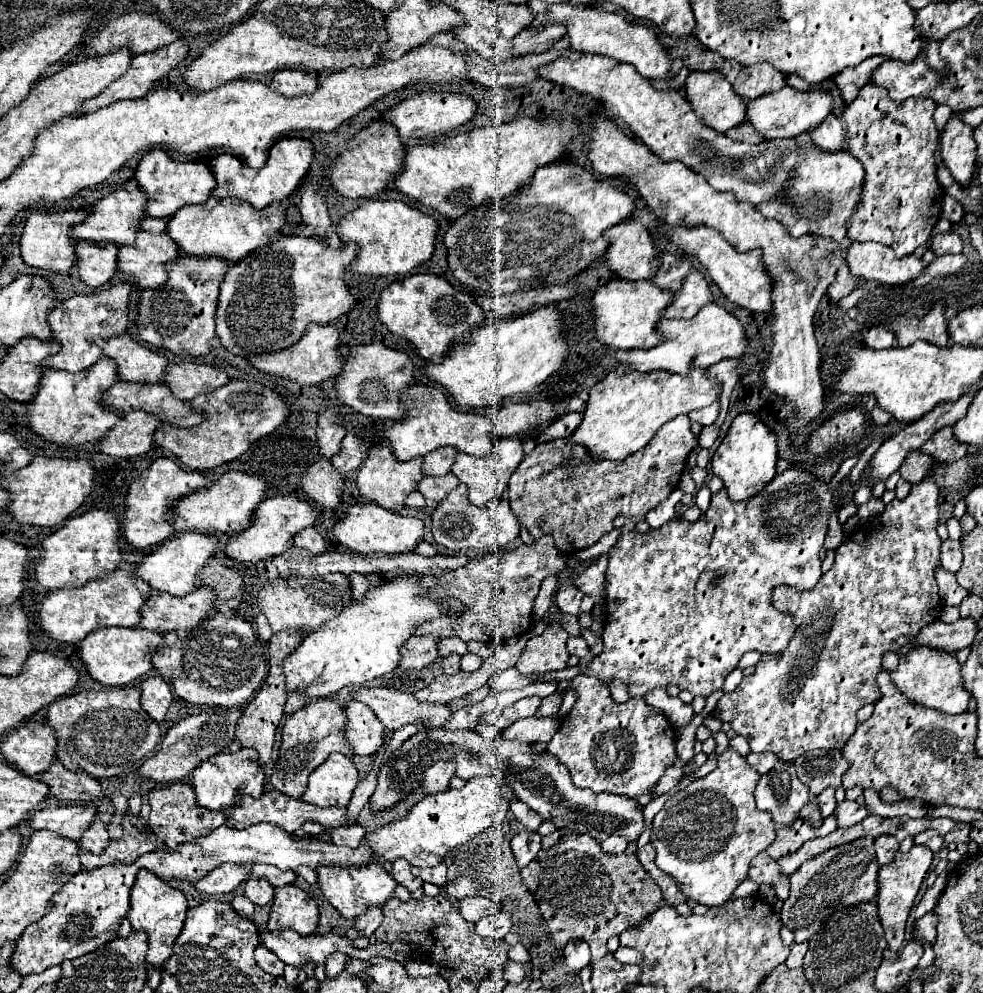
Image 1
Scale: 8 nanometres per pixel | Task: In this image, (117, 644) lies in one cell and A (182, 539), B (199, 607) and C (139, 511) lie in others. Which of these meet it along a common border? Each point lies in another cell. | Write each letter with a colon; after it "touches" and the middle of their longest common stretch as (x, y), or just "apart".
A: apart
B: touches (151, 630)
C: apart

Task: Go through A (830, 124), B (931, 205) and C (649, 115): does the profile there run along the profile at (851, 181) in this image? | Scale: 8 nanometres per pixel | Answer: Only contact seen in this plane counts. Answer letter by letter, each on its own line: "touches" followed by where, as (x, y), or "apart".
A: touches (829, 151)
B: touches (862, 186)
C: touches (787, 184)

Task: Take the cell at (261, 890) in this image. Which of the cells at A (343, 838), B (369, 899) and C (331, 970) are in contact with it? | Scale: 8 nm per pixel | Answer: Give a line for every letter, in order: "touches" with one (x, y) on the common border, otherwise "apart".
A: apart
B: apart
C: apart

